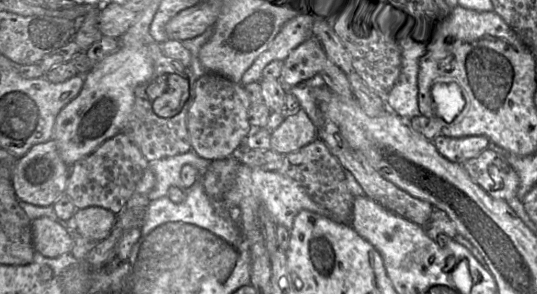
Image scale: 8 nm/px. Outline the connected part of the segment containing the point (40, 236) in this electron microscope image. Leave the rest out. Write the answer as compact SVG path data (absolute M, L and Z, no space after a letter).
M39 217L32 222L34 250L45 257L55 258L71 253L73 239L71 231L48 217Z

